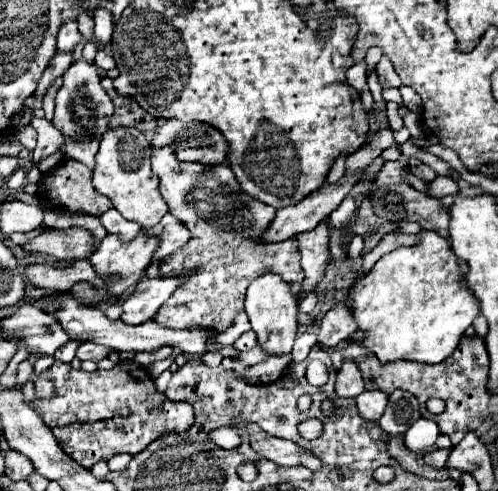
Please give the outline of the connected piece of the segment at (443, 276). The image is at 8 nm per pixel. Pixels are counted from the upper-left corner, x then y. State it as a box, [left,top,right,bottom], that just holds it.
[353,229,481,363]

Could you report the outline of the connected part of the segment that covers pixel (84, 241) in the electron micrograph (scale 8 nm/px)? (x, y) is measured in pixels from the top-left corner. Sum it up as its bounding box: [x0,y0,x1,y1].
[23,227,95,259]

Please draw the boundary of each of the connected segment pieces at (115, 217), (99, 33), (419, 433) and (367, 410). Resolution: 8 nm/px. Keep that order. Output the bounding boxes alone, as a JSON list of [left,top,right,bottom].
[[99,207,141,241],[93,13,113,49],[405,417,441,451],[355,391,387,421]]

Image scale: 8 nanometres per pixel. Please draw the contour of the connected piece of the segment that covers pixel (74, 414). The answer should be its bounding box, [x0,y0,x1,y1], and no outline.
[35,361,193,469]

